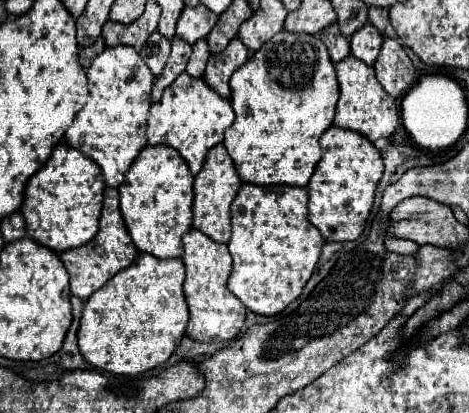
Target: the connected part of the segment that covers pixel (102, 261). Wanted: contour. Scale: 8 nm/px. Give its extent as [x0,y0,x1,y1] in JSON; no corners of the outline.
[59,187,137,299]

